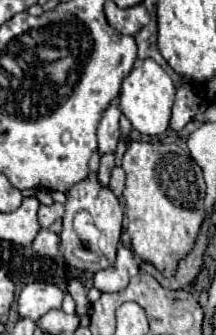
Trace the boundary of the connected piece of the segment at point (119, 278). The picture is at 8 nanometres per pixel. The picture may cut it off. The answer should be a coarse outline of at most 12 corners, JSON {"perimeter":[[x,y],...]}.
{"perimeter":[[119,246],[113,266],[99,270],[99,292],[121,292],[137,274],[133,252]]}

